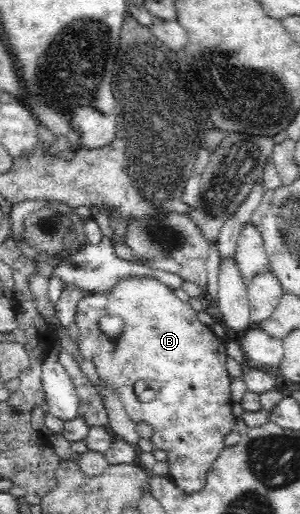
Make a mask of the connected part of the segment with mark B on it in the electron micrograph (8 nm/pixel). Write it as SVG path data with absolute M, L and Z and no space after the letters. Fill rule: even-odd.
M147 278L124 282L111 296L83 296L77 303L74 324L80 333L79 348L84 359L95 364L101 379L116 383L131 419L135 423L149 425L152 447L167 453L168 477L177 489L186 496L201 491L213 460L225 449L224 437L236 429L229 394L232 379L226 369L225 359L228 356L225 343L198 321L197 313L187 302L181 302L173 290ZM111 314L123 317L125 331L121 337L109 341L99 333L97 322L102 316ZM142 379L153 379L159 383L159 390L152 401L140 401L133 390L135 383Z

